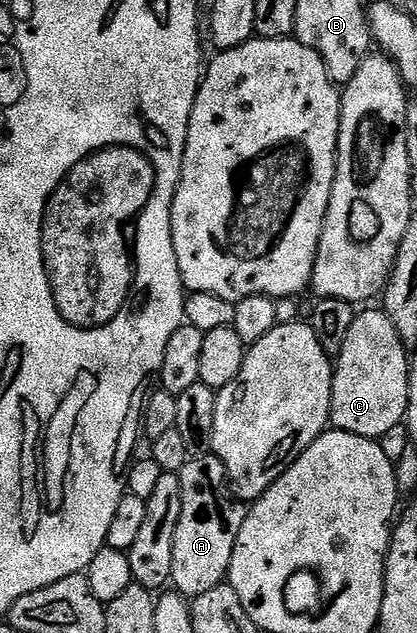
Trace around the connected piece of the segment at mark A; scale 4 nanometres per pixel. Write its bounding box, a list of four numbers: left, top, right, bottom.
[171,453,248,597]

